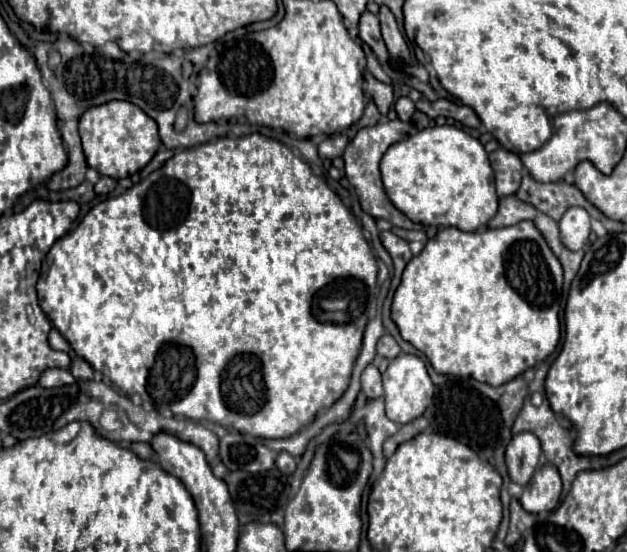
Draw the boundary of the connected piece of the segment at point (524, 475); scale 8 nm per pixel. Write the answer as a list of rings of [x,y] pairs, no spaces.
[[[521,432],[513,436],[505,452],[505,462],[513,482],[525,486],[533,472],[541,464],[541,444],[533,432]]]

